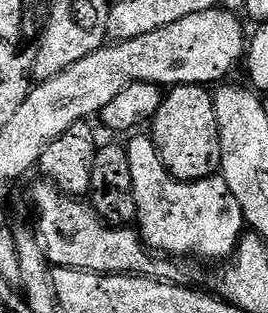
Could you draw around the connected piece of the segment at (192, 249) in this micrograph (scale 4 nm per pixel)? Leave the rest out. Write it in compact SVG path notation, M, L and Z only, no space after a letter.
M133 135L126 147L130 158L130 178L134 178L134 198L136 199L136 224L140 239L153 253L167 254L172 258L188 258L184 256L201 256L204 260L220 260L224 262L236 251L241 236L245 235L246 225L242 206L238 206L238 198L230 194L230 186L226 186L223 176L217 174L204 180L179 180L166 170L162 158L158 154L156 144L151 135Z

